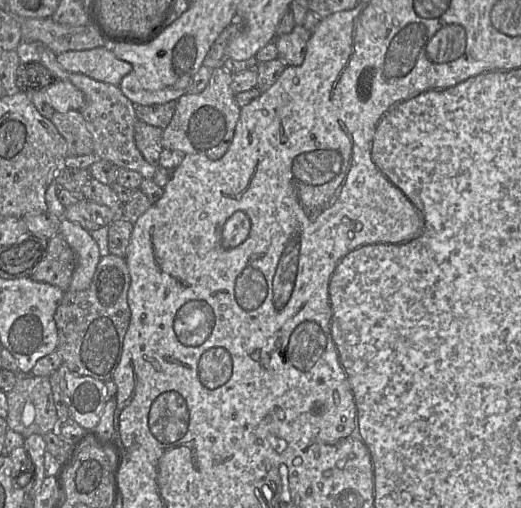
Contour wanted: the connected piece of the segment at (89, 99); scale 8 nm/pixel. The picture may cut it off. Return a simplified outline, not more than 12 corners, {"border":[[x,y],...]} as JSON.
{"border":[[40,62],[84,95],[79,112],[93,154],[153,179],[134,140],[135,105],[118,86]]}

